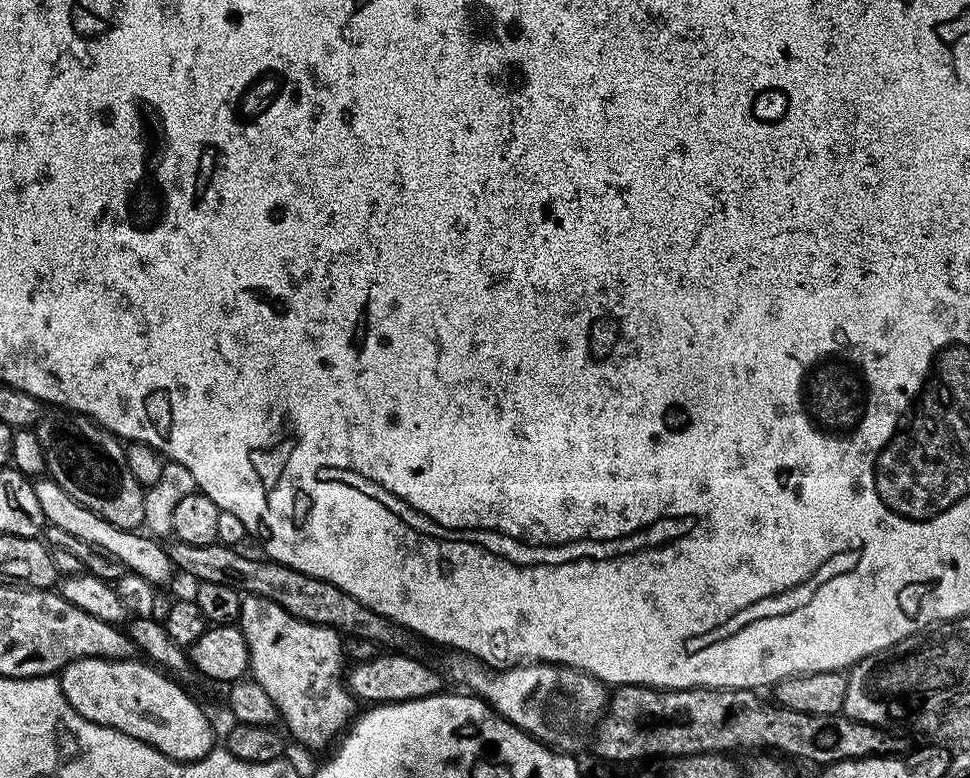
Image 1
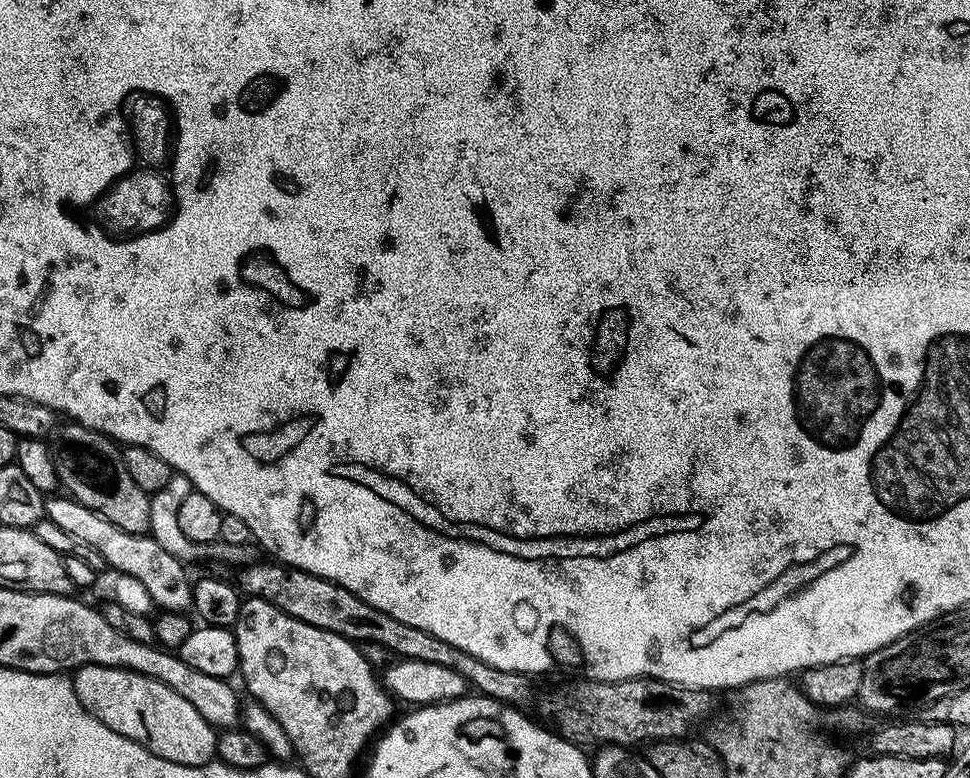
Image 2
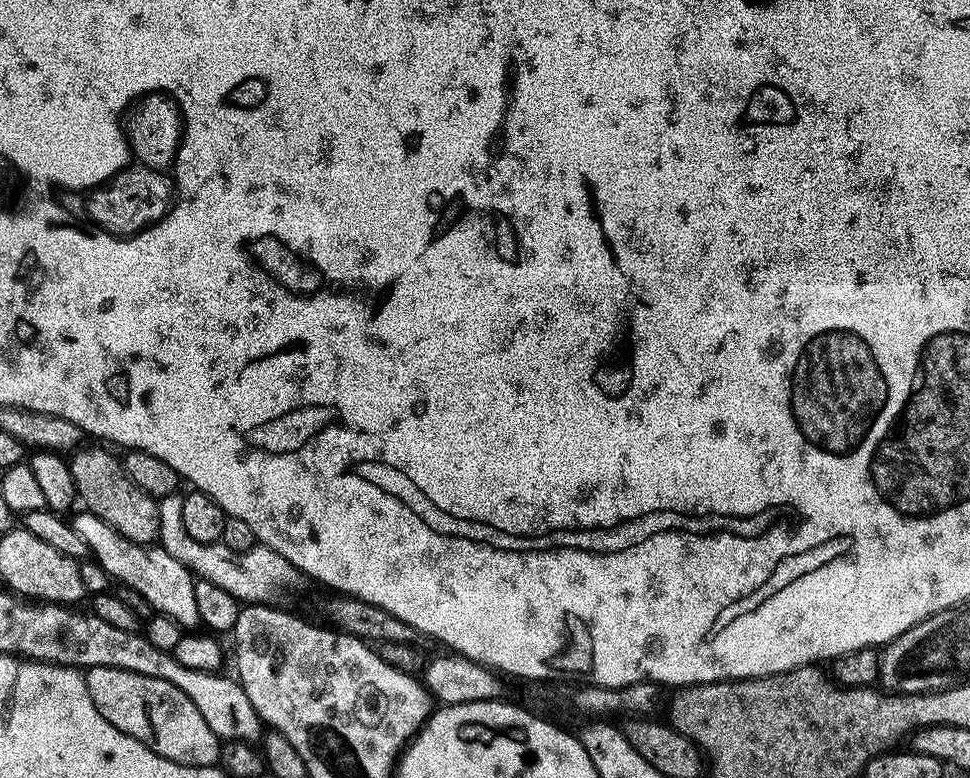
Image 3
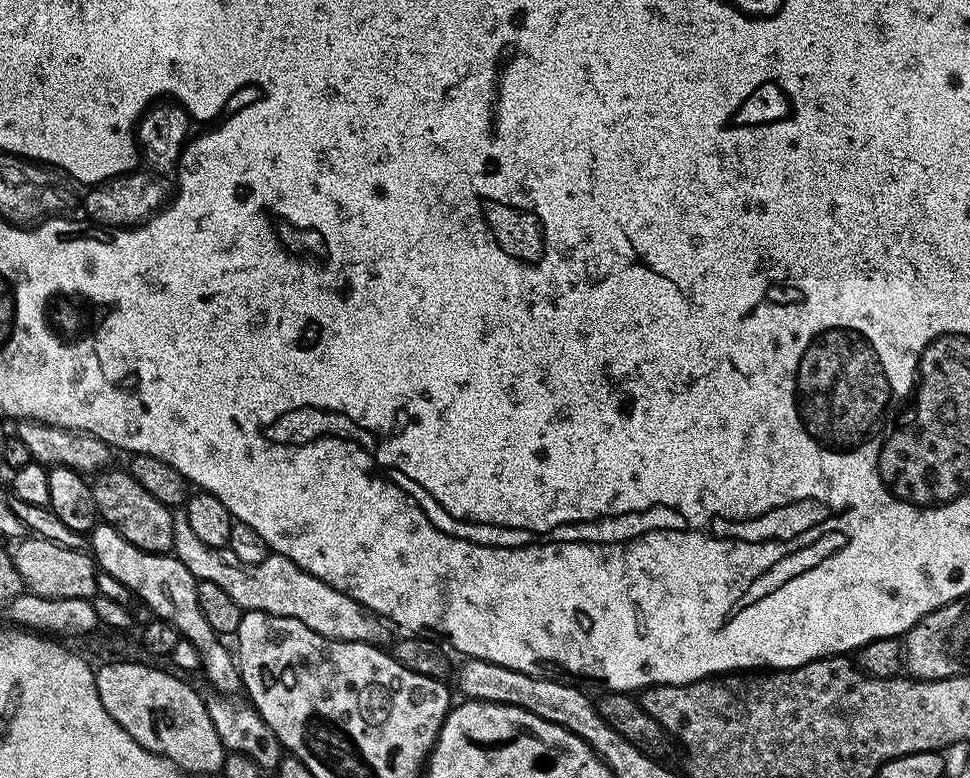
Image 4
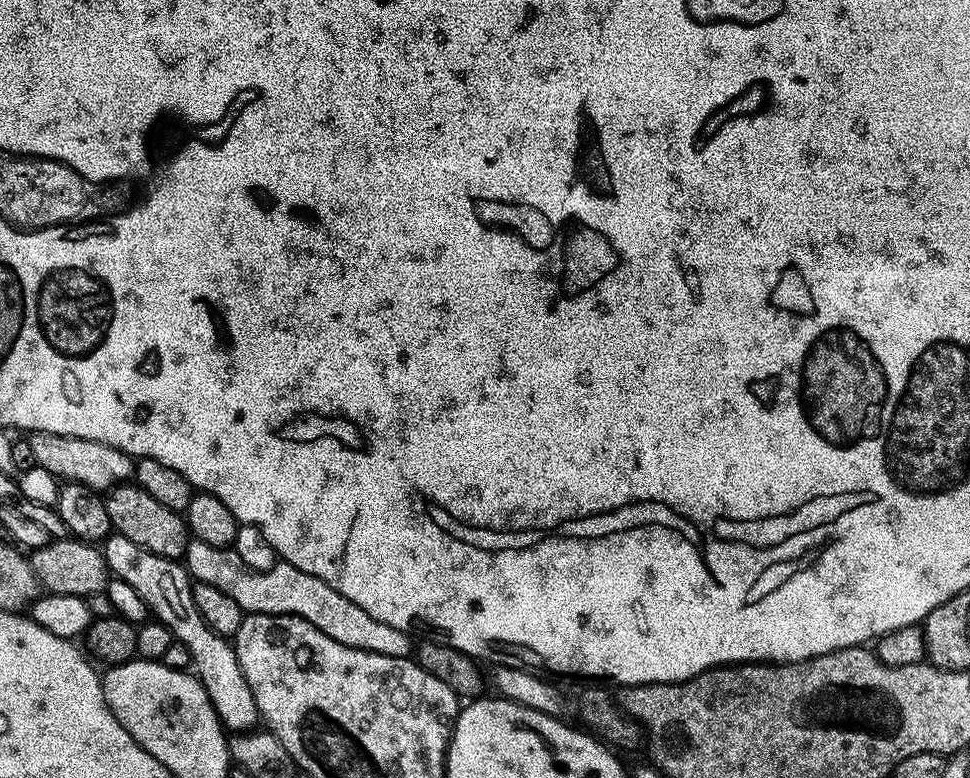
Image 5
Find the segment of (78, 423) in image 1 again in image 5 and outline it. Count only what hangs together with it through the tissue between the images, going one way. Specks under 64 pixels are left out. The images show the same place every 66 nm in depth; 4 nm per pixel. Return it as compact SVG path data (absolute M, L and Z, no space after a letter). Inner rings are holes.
M135 482L120 484L104 496L106 510L110 514L113 533L122 538L130 538L134 546L142 546L142 550L150 550L150 554L158 554L162 558L180 560L188 549L190 533L185 517L181 513L162 506L162 502L150 498L146 490L142 490Z

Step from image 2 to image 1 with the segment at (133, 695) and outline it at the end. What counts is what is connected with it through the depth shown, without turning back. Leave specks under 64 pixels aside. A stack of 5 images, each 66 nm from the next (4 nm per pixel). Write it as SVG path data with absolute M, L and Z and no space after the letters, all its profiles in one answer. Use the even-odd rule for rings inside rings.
M82 658L61 669L58 679L64 700L82 718L138 738L138 742L146 742L172 760L201 760L214 747L207 714L172 681L171 675L143 659Z

